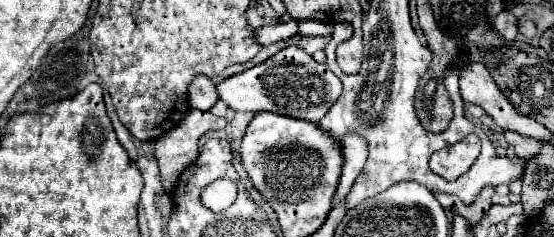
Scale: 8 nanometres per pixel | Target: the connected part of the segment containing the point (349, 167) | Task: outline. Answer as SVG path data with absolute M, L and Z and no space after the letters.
M353 135L353 137L347 137L343 145L345 145L343 147L345 163L343 163L343 171L341 171L341 179L339 179L335 197L333 197L333 207L339 205L347 197L347 193L349 193L349 189L351 189L357 173L361 173L361 169L365 165L365 159L367 159L365 139Z

